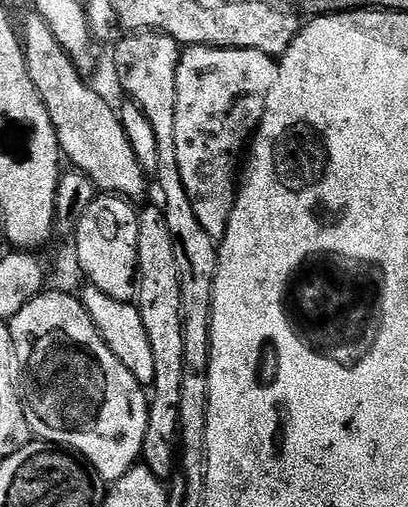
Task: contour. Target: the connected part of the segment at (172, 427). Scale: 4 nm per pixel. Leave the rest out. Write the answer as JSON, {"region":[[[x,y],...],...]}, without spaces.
{"region":[[[158,205],[147,206],[138,211],[137,220],[137,305],[141,312],[141,321],[149,336],[149,345],[153,351],[154,375],[149,388],[145,444],[142,445],[143,464],[150,468],[159,479],[168,481],[173,472],[173,462],[177,460],[179,442],[179,420],[181,412],[181,380],[185,380],[185,332],[183,331],[183,313],[181,312],[181,276],[177,272],[177,252],[173,252],[173,236],[169,233],[162,209]]]}

